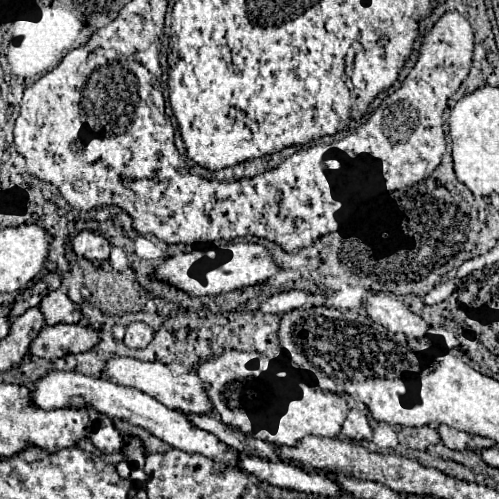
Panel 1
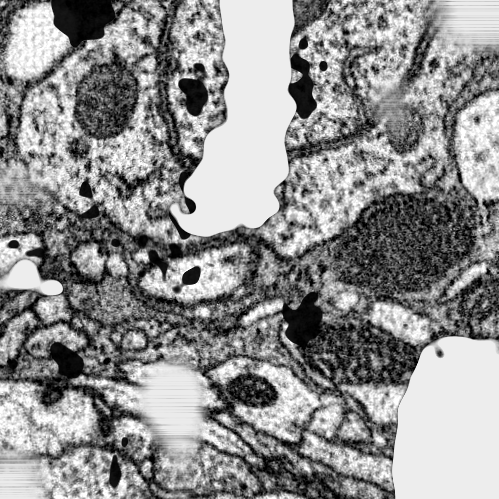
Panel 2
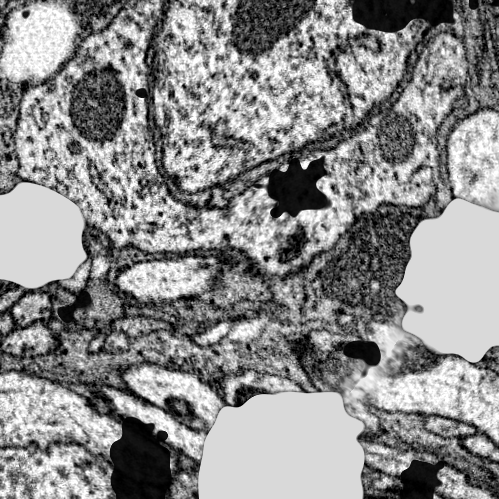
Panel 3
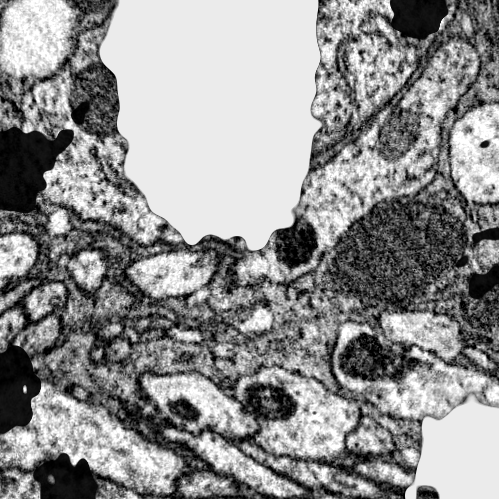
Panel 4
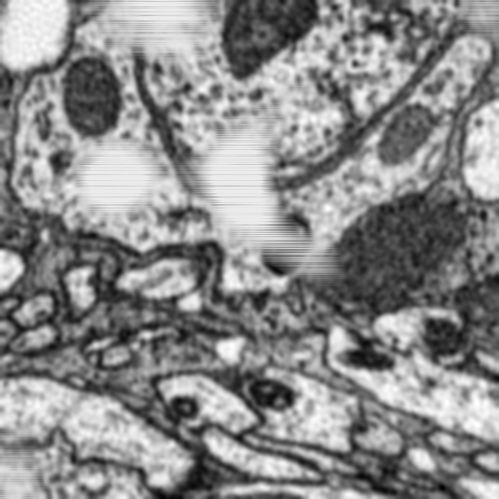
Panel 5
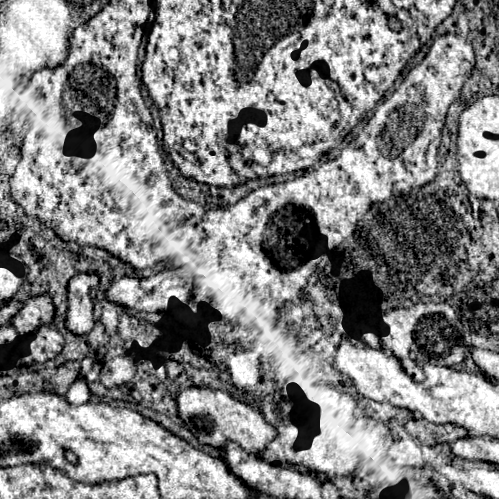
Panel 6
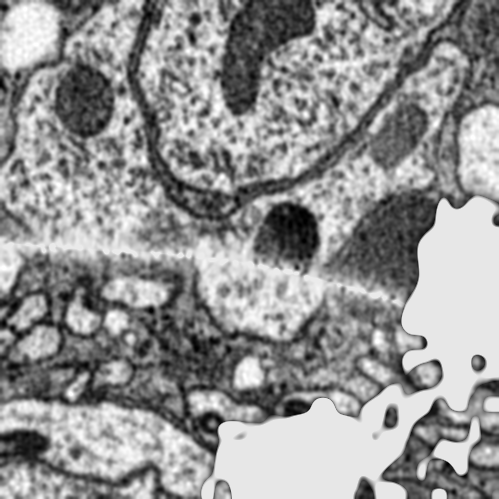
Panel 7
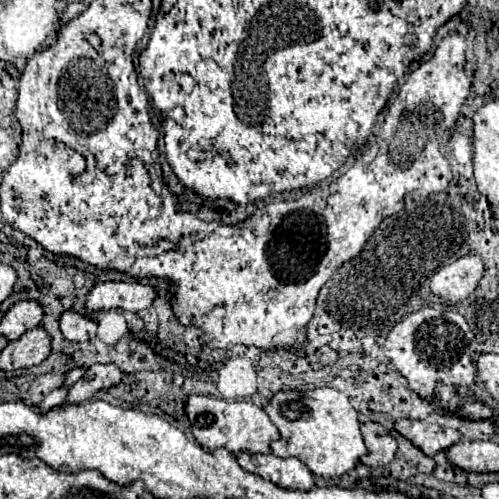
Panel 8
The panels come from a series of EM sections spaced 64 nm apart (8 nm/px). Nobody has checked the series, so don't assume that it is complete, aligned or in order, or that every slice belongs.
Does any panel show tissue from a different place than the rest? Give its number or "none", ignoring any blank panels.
none

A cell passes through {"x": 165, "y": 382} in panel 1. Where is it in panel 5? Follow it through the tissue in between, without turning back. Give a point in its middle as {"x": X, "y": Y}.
{"x": 195, "y": 398}

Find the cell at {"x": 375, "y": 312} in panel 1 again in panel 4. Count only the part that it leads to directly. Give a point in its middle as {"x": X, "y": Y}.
{"x": 439, "y": 334}

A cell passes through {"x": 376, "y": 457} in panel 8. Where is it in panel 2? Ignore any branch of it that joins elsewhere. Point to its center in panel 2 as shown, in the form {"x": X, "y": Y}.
{"x": 355, "y": 431}

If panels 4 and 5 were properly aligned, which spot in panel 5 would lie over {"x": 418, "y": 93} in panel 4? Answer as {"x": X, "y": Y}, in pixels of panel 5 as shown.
{"x": 427, "y": 87}

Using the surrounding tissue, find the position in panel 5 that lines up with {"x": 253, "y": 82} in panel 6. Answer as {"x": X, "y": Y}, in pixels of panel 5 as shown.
{"x": 250, "y": 94}

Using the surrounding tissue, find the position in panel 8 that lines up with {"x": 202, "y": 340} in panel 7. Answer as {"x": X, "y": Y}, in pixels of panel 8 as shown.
{"x": 193, "y": 338}

